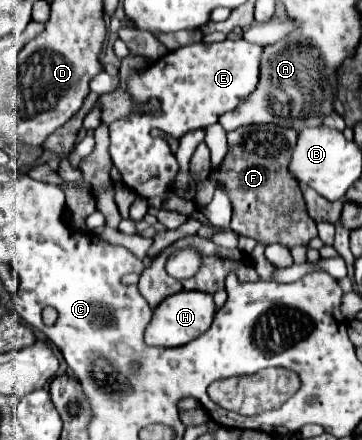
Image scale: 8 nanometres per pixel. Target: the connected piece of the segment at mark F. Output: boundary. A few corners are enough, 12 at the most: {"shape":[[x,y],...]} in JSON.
{"shape":[[227,132],[197,204],[223,186],[231,228],[265,246],[309,244],[317,228],[287,174],[297,132]]}

